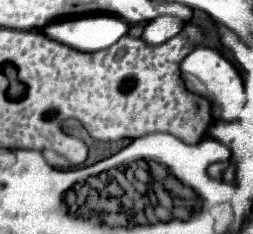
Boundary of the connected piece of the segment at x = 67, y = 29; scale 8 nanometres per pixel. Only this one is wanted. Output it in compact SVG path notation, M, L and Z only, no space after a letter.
M82 16L48 24L42 32L74 50L98 52L118 42L128 28L130 26L124 20L118 20L118 16Z

